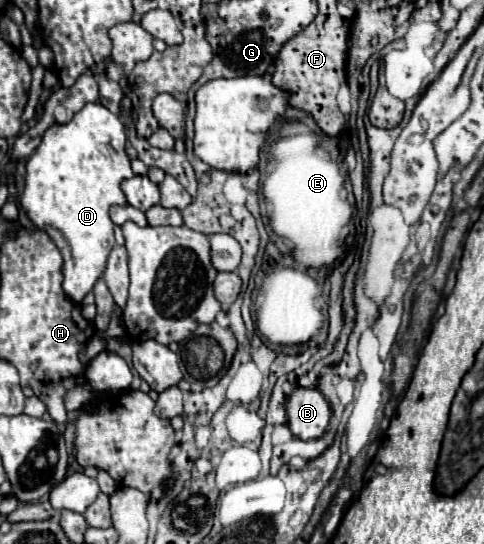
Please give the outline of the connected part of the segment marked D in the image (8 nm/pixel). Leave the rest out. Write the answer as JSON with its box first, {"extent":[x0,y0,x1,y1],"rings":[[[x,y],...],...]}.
{"extent":[21,103,133,303],"rings":[[[87,103],[69,123],[65,123],[65,125],[51,125],[51,127],[43,133],[43,139],[41,139],[39,147],[37,147],[37,149],[31,153],[31,157],[27,159],[27,175],[25,175],[25,191],[23,191],[23,195],[21,195],[21,207],[25,209],[27,217],[31,219],[31,223],[33,223],[37,229],[43,229],[43,225],[45,225],[45,227],[53,227],[53,229],[59,231],[59,233],[51,233],[51,237],[55,239],[57,247],[61,249],[61,255],[63,255],[63,273],[65,273],[65,289],[63,289],[63,291],[67,293],[67,297],[69,297],[73,303],[83,301],[83,297],[93,289],[95,281],[97,281],[97,279],[103,275],[103,271],[105,271],[105,263],[107,263],[109,251],[115,247],[113,221],[109,219],[109,207],[111,207],[111,205],[127,205],[127,199],[125,199],[125,195],[123,195],[123,191],[121,191],[121,181],[133,177],[129,157],[127,157],[127,153],[123,151],[125,141],[127,141],[127,137],[125,137],[125,127],[123,127],[121,119],[119,119],[115,113],[111,113],[107,107],[103,107],[101,103]]]}

